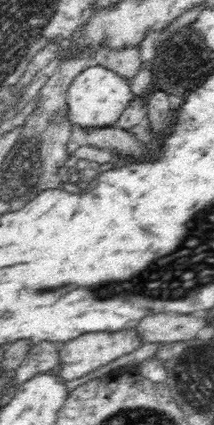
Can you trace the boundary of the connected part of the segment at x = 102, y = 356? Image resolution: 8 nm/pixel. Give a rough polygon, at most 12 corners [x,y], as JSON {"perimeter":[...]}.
{"perimeter":[[134,325],[62,344],[59,377],[84,377],[143,345]]}

